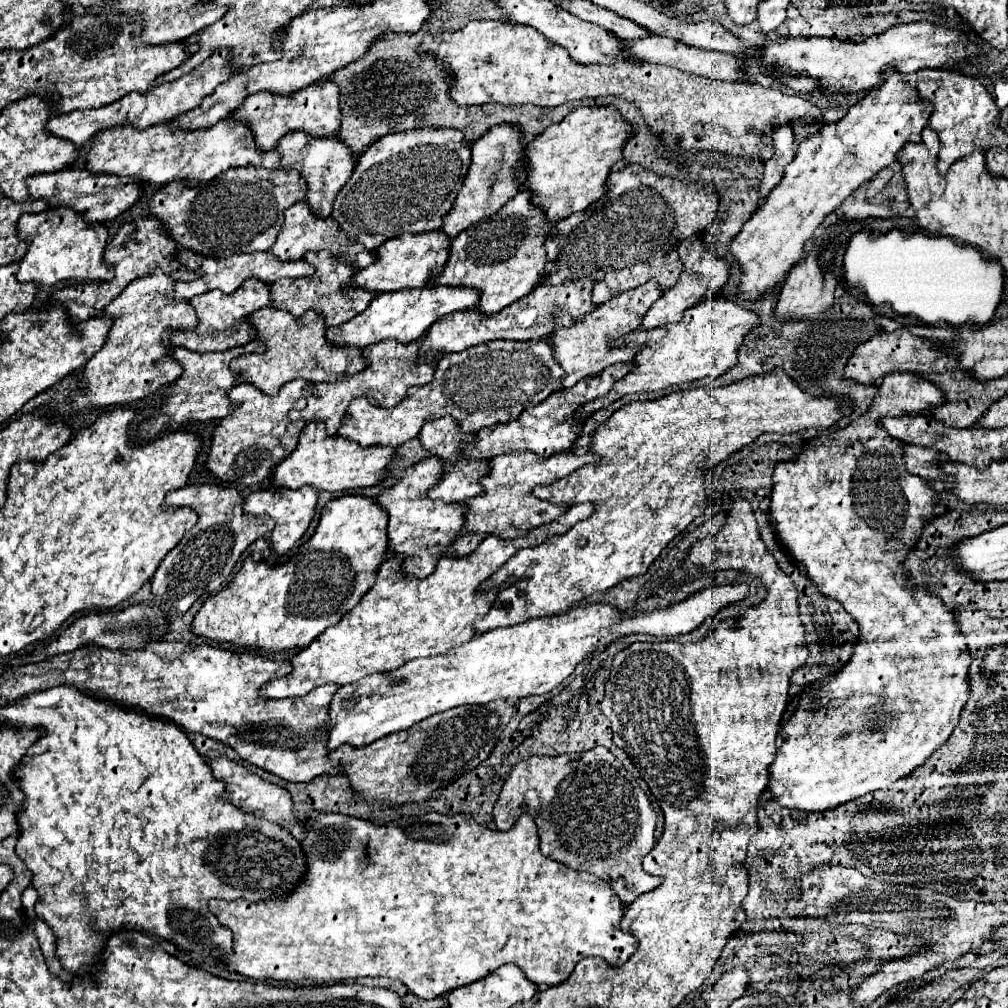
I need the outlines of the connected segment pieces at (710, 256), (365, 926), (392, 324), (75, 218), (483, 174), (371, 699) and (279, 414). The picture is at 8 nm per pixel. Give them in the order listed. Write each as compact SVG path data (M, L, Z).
M686 239L678 245L678 251L680 251L680 261L682 261L682 275L680 279L676 281L676 285L672 289L668 289L652 307L650 311L644 315L642 319L642 325L640 329L656 329L656 327L662 327L662 325L668 325L668 323L676 323L682 319L682 313L696 305L708 291L718 291L726 279L728 279L728 271L730 271L730 265L722 259L718 259L712 251L704 249L704 243L700 239Z
M430 811L418 817L398 819L390 825L374 825L364 819L344 817L344 815L314 813L308 823L308 835L302 841L302 849L306 853L308 873L306 873L304 883L296 887L296 891L292 891L292 895L288 895L286 899L270 899L270 901L260 901L260 903L250 903L244 899L236 899L236 901L214 899L218 921L234 933L234 955L224 959L230 971L238 971L256 981L274 979L274 981L286 981L292 985L328 983L330 979L342 981L342 979L356 979L356 977L388 977L388 979L402 981L414 995L422 999L434 999L456 987L484 979L486 975L490 975L492 971L496 971L496 967L504 963L518 965L524 971L524 975L536 985L540 983L558 985L570 977L576 963L584 957L600 957L608 965L620 967L628 961L628 957L638 947L638 941L620 929L622 901L612 891L610 883L590 873L574 871L554 859L544 857L540 853L540 839L538 839L536 825L530 815L520 815L514 827L510 827L508 831L498 831L498 829L488 829L486 825L478 825L472 819L466 819L462 813L460 815L440 815L440 813Z
M434 285L434 287L422 287L422 289L408 289L408 291L392 291L392 293L378 293L366 311L358 313L354 319L326 329L328 343L336 347L354 345L358 349L370 347L374 343L380 343L384 339L396 339L400 343L412 343L418 341L432 323L442 319L448 313L454 311L468 311L476 305L478 293L464 287L448 287L448 285Z
M50 209L42 213L24 213L16 223L20 239L28 241L28 251L20 261L18 281L36 283L38 287L54 285L58 281L110 281L112 271L104 263L104 247L108 229L102 223L84 223L80 215L68 209Z
M510 125L492 127L484 137L480 137L476 143L472 143L470 169L464 177L462 189L452 205L452 211L448 211L448 215L444 215L444 223L442 223L442 231L450 239L454 239L460 231L468 229L476 221L494 215L518 193L520 185L518 185L518 179L512 173L512 169L520 163L522 151L524 151L524 145L522 145L520 131L516 131L516 127L510 127Z
M744 583L706 587L682 603L622 619L618 609L604 603L594 603L568 609L562 615L528 619L512 627L500 627L474 635L468 643L454 647L444 655L412 659L396 671L368 675L358 683L340 687L328 707L328 751L334 751L344 743L352 747L366 747L384 735L410 729L414 723L458 705L486 705L496 699L544 695L558 687L588 651L606 649L608 643L630 633L646 633L664 639L690 633L718 609L740 601L746 595L748 585Z
M304 379L290 381L280 387L280 393L276 397L268 397L260 393L256 387L246 383L236 385L228 393L228 397L234 403L238 403L238 407L216 425L212 435L206 461L206 469L210 471L210 475L230 485L256 485L264 481L270 475L270 471L282 459L286 459L286 455L290 455L298 445L298 435L306 423L304 421L292 423L288 419L288 411L304 409L302 389L306 385L310 383Z

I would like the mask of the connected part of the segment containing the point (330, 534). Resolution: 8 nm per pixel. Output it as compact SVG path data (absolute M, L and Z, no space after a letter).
M342 495L330 499L320 513L314 535L304 543L304 563L300 557L294 557L282 565L268 565L248 557L234 579L200 607L192 621L192 633L218 643L262 649L268 653L308 647L324 629L336 625L372 587L374 573L386 551L386 521L386 511L380 509L370 497Z

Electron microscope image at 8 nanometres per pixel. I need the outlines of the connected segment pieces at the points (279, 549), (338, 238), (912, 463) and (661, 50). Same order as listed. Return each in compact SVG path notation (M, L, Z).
M302 487L300 491L264 489L264 491L256 491L246 497L244 511L250 515L270 515L276 521L276 525L272 529L272 537L270 537L270 549L276 555L286 555L300 541L300 537L306 533L306 529L312 521L312 515L314 515L316 499L318 499L318 491L312 487Z
M296 203L284 211L284 225L280 229L280 235L276 237L274 247L270 247L268 253L278 257L280 261L300 261L304 257L304 253L308 253L308 251L334 253L336 259L340 259L342 263L346 263L354 269L364 269L374 259L374 255L370 251L366 251L364 245L350 243L348 237L336 227L336 223L332 219L318 219L312 215L308 203Z
M902 445L902 449L904 449L904 465L912 475L920 475L926 481L942 477L938 465L944 459L938 455L936 449L924 449L914 445Z
M648 35L648 39L622 39L622 43L626 43L628 51L632 51L632 55L636 59L644 59L650 63L662 63L662 65L672 65L676 69L684 69L690 73L700 73L704 77L710 79L724 79L724 81L740 81L744 79L740 75L740 67L736 67L736 57L728 55L728 53L718 53L718 51L704 51L704 49L692 49L688 45L682 45L680 41L674 41L670 37L654 37Z

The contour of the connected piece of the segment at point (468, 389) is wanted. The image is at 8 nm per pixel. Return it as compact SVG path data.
M534 339L532 341L488 341L484 345L476 345L472 349L442 357L436 365L434 379L424 387L410 389L408 395L392 409L374 407L364 397L354 399L350 403L350 407L356 407L356 411L348 411L348 415L342 419L342 425L340 425L336 435L352 439L360 447L382 445L382 447L394 447L396 449L402 443L414 439L418 435L418 431L422 429L422 423L426 419L440 419L444 415L452 415L464 433L478 433L480 429L490 427L494 423L512 421L524 409L542 403L550 393L560 389L562 375L564 375L564 371L556 363L550 345L542 339L536 339L536 341Z

